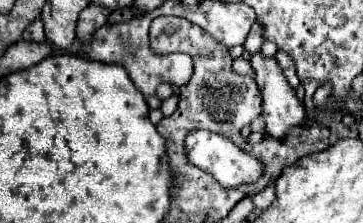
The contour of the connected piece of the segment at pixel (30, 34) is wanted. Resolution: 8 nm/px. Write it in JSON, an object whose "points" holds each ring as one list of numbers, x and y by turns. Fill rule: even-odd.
{"points":[[40,17,34,19,34,21,24,29,22,39,26,39,26,41,44,41,44,39,46,39,46,37,44,37,44,27,42,27,42,19,40,19]]}

